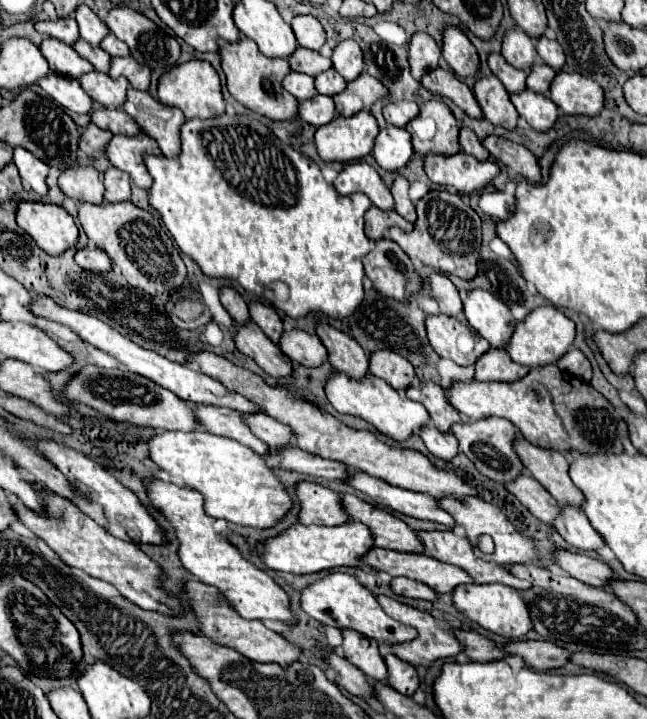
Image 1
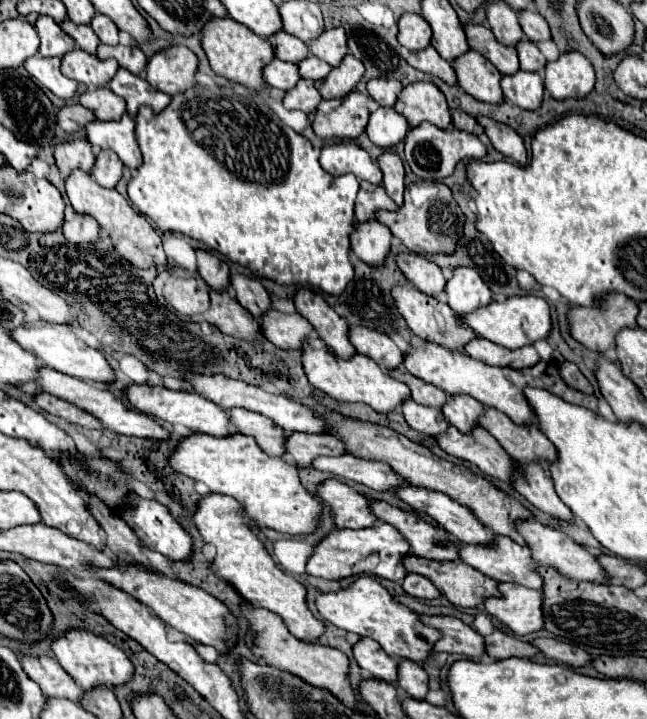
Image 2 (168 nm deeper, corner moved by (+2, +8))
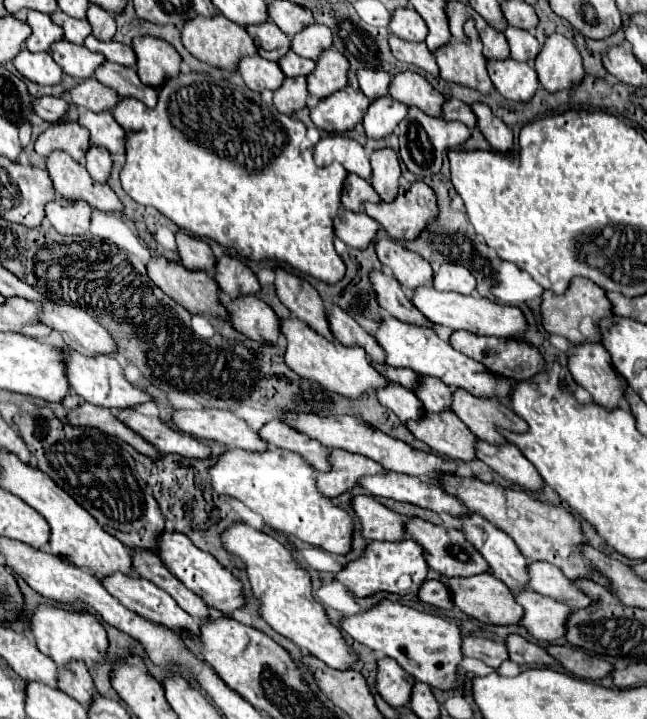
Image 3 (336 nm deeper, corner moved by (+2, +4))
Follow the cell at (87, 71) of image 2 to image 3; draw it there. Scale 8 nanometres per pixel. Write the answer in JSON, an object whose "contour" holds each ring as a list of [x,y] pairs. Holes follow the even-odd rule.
{"contour":[[[68,40],[54,44],[54,48],[50,48],[50,54],[56,60],[56,64],[64,70],[64,74],[78,80],[92,78],[96,68],[106,62],[102,54],[90,52],[88,48],[78,46],[78,44],[70,44]]]}

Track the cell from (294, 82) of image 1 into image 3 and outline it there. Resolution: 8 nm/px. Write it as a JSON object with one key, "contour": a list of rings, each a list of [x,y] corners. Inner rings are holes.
{"contour":[[[262,56],[242,58],[242,62],[238,64],[238,72],[250,90],[276,90],[286,80],[284,72],[280,72],[280,66]]]}

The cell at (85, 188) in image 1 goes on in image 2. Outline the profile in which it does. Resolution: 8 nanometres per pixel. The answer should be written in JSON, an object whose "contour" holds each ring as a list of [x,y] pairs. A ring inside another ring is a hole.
{"contour":[[[74,136],[60,142],[54,150],[54,158],[62,176],[68,176],[74,168],[90,172],[94,166],[94,152],[84,136]]]}

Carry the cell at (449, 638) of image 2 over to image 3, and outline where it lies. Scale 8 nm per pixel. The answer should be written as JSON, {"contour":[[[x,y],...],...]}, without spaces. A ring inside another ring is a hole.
{"contour":[[[464,636],[462,638],[462,654],[470,658],[478,658],[490,668],[498,668],[504,660],[508,660],[508,650],[504,644],[498,644],[480,636]]]}

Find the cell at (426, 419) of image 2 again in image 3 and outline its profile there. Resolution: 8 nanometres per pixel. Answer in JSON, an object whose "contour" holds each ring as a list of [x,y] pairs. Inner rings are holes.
{"contour":[[[390,384],[390,388],[382,388],[382,392],[376,392],[376,396],[400,418],[402,424],[408,424],[410,420],[420,420],[424,414],[424,404],[420,402],[420,398],[400,384]]]}

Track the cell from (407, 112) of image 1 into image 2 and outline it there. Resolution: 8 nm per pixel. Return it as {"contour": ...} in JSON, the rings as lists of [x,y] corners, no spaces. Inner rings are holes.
{"contour":[[[370,80],[366,84],[368,94],[380,104],[380,106],[394,106],[398,92],[402,90],[402,84],[398,80]]]}

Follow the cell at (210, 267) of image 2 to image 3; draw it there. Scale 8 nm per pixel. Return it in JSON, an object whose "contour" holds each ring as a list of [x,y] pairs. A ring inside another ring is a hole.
{"contour":[[[178,234],[176,244],[178,244],[178,254],[182,258],[184,268],[188,270],[214,270],[216,268],[216,256],[206,242],[200,242],[188,234]]]}

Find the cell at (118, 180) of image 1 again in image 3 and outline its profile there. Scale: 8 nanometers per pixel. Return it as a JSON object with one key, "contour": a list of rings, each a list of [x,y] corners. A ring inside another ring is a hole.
{"contour":[[[90,146],[90,152],[86,152],[86,170],[92,176],[94,182],[106,184],[112,172],[112,156],[104,148]]]}

